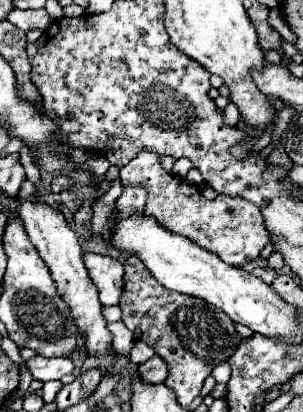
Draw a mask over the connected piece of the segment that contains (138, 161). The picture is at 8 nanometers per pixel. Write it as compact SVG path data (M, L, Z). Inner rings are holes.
M139 153L121 169L121 179L123 185L143 185L147 189L147 205L143 211L147 217L153 217L163 229L183 235L199 247L219 255L227 265L237 267L257 259L271 239L265 229L263 215L255 203L229 195L217 195L213 201L209 201L201 195L197 185L163 171L155 153Z

